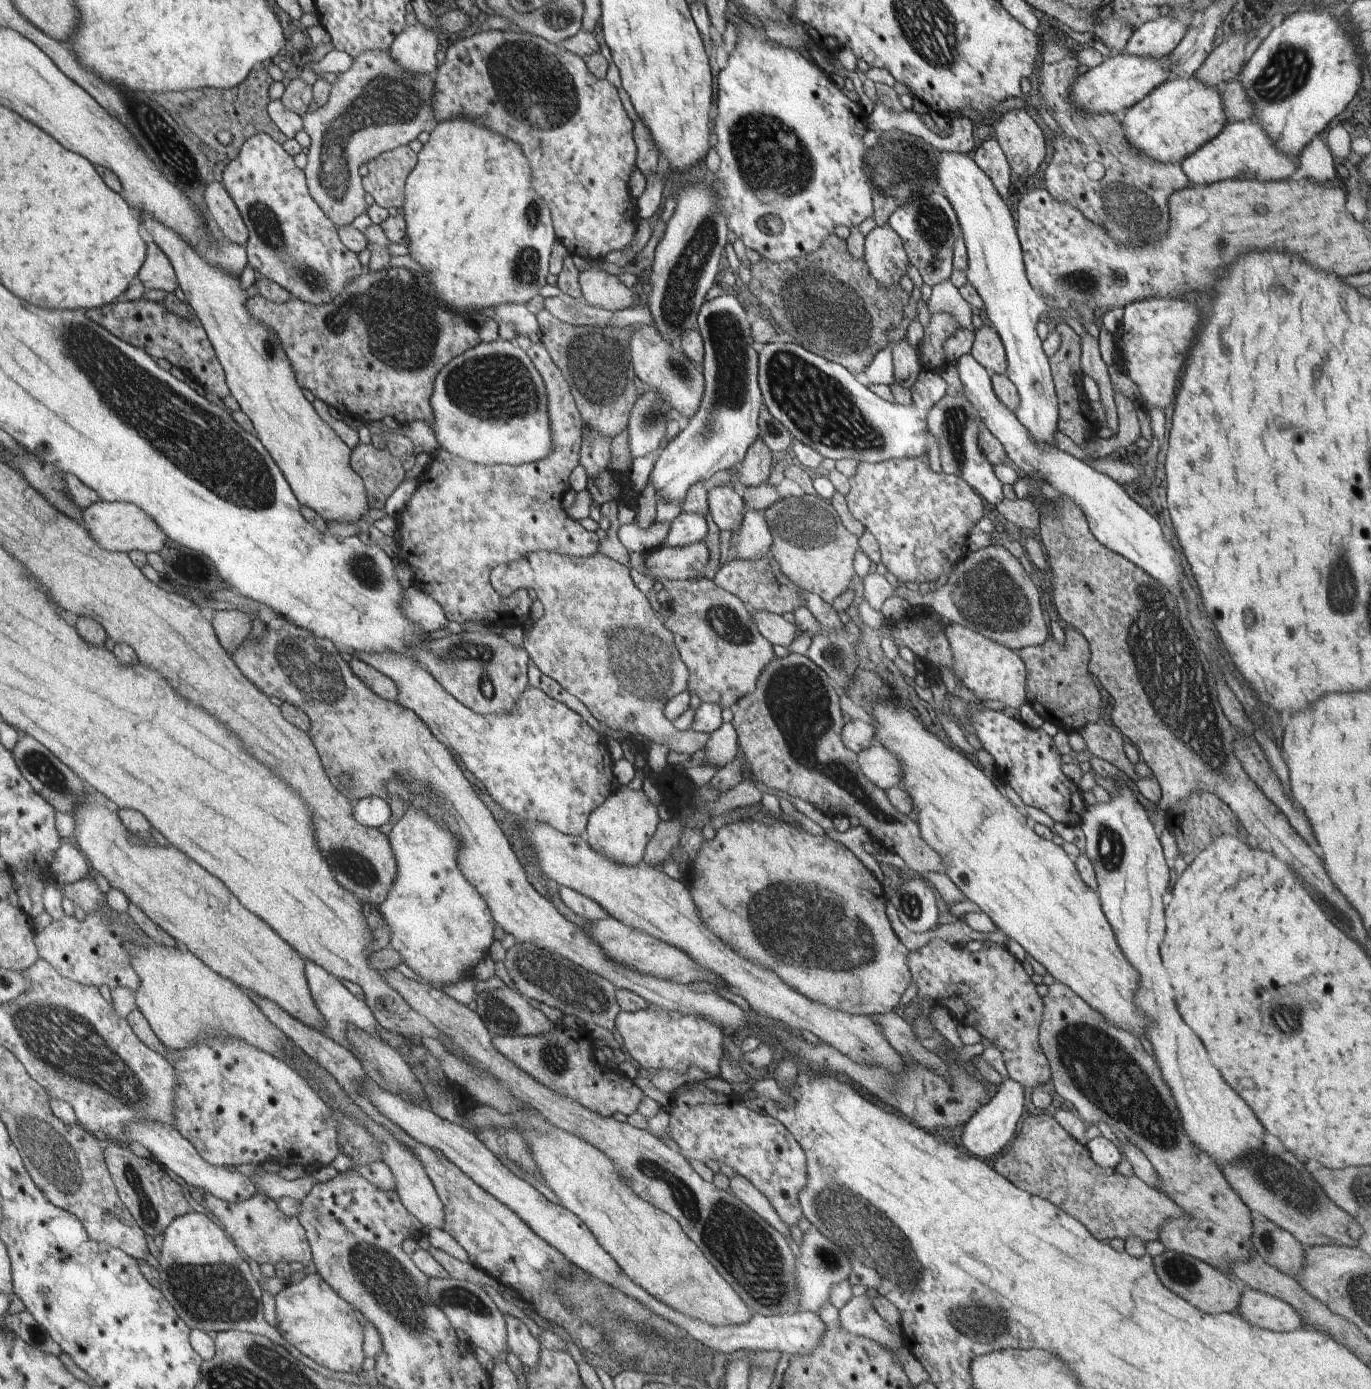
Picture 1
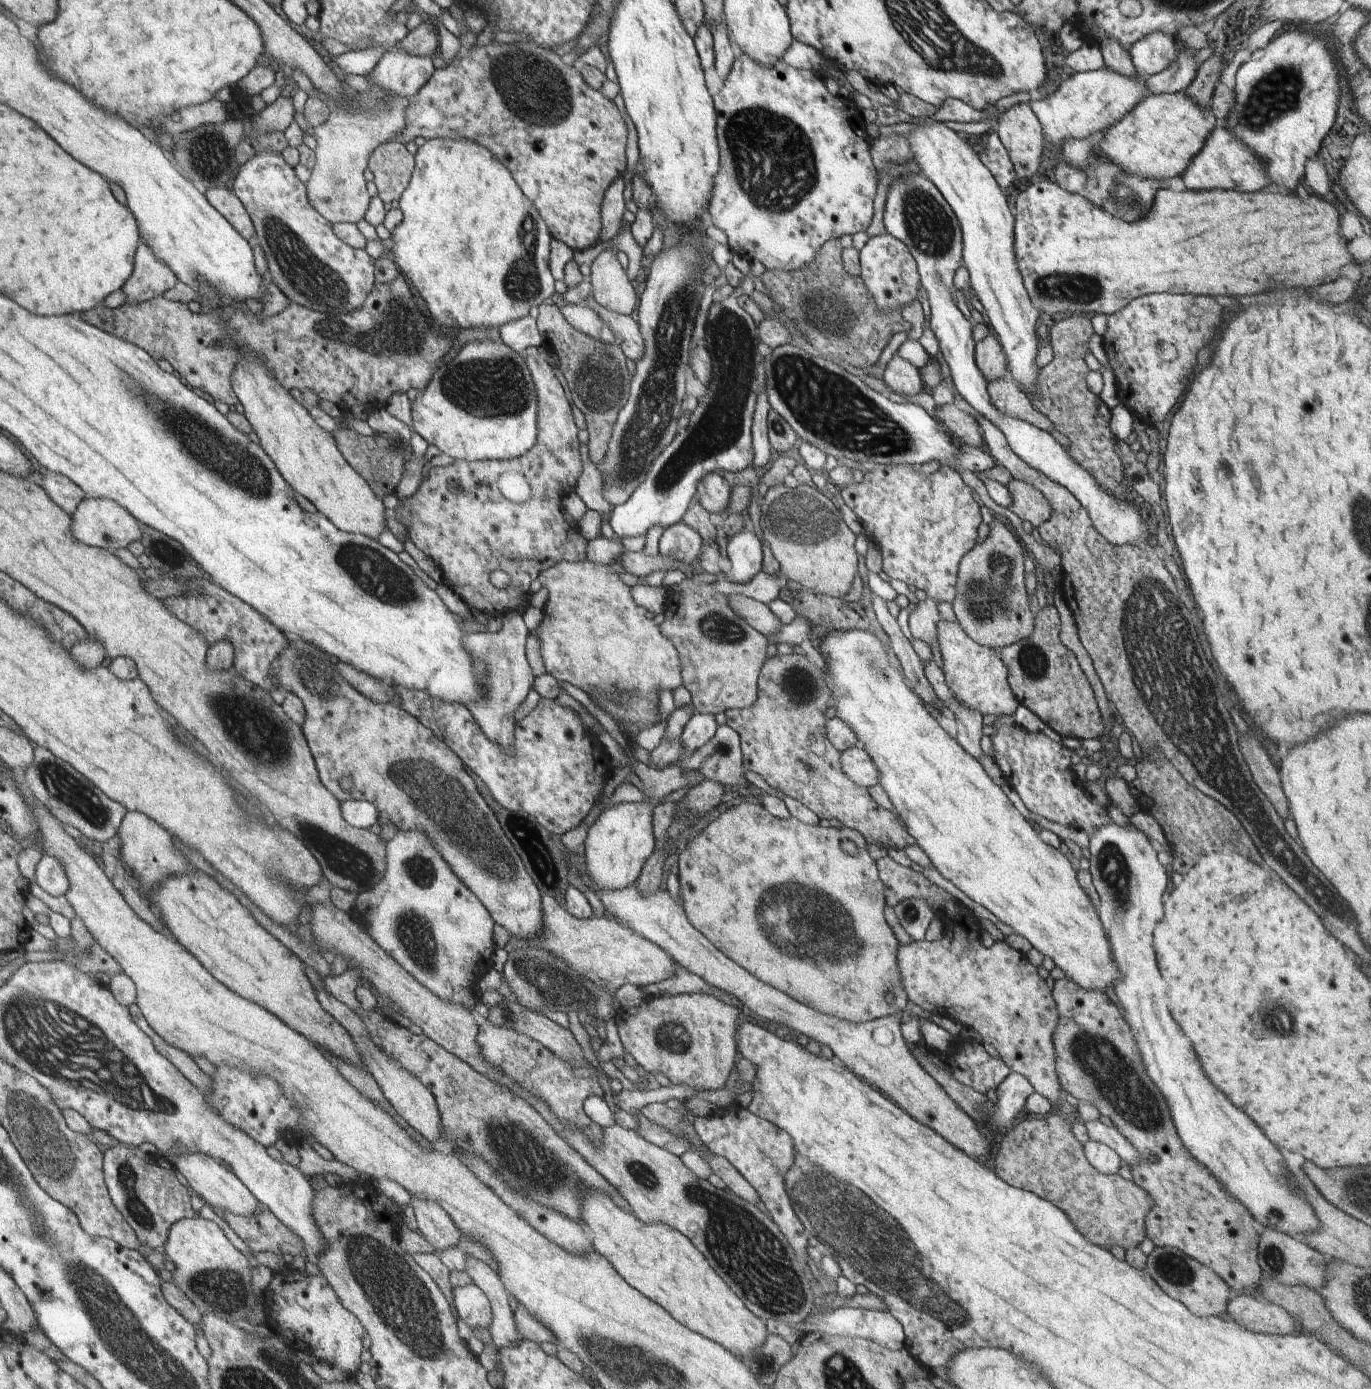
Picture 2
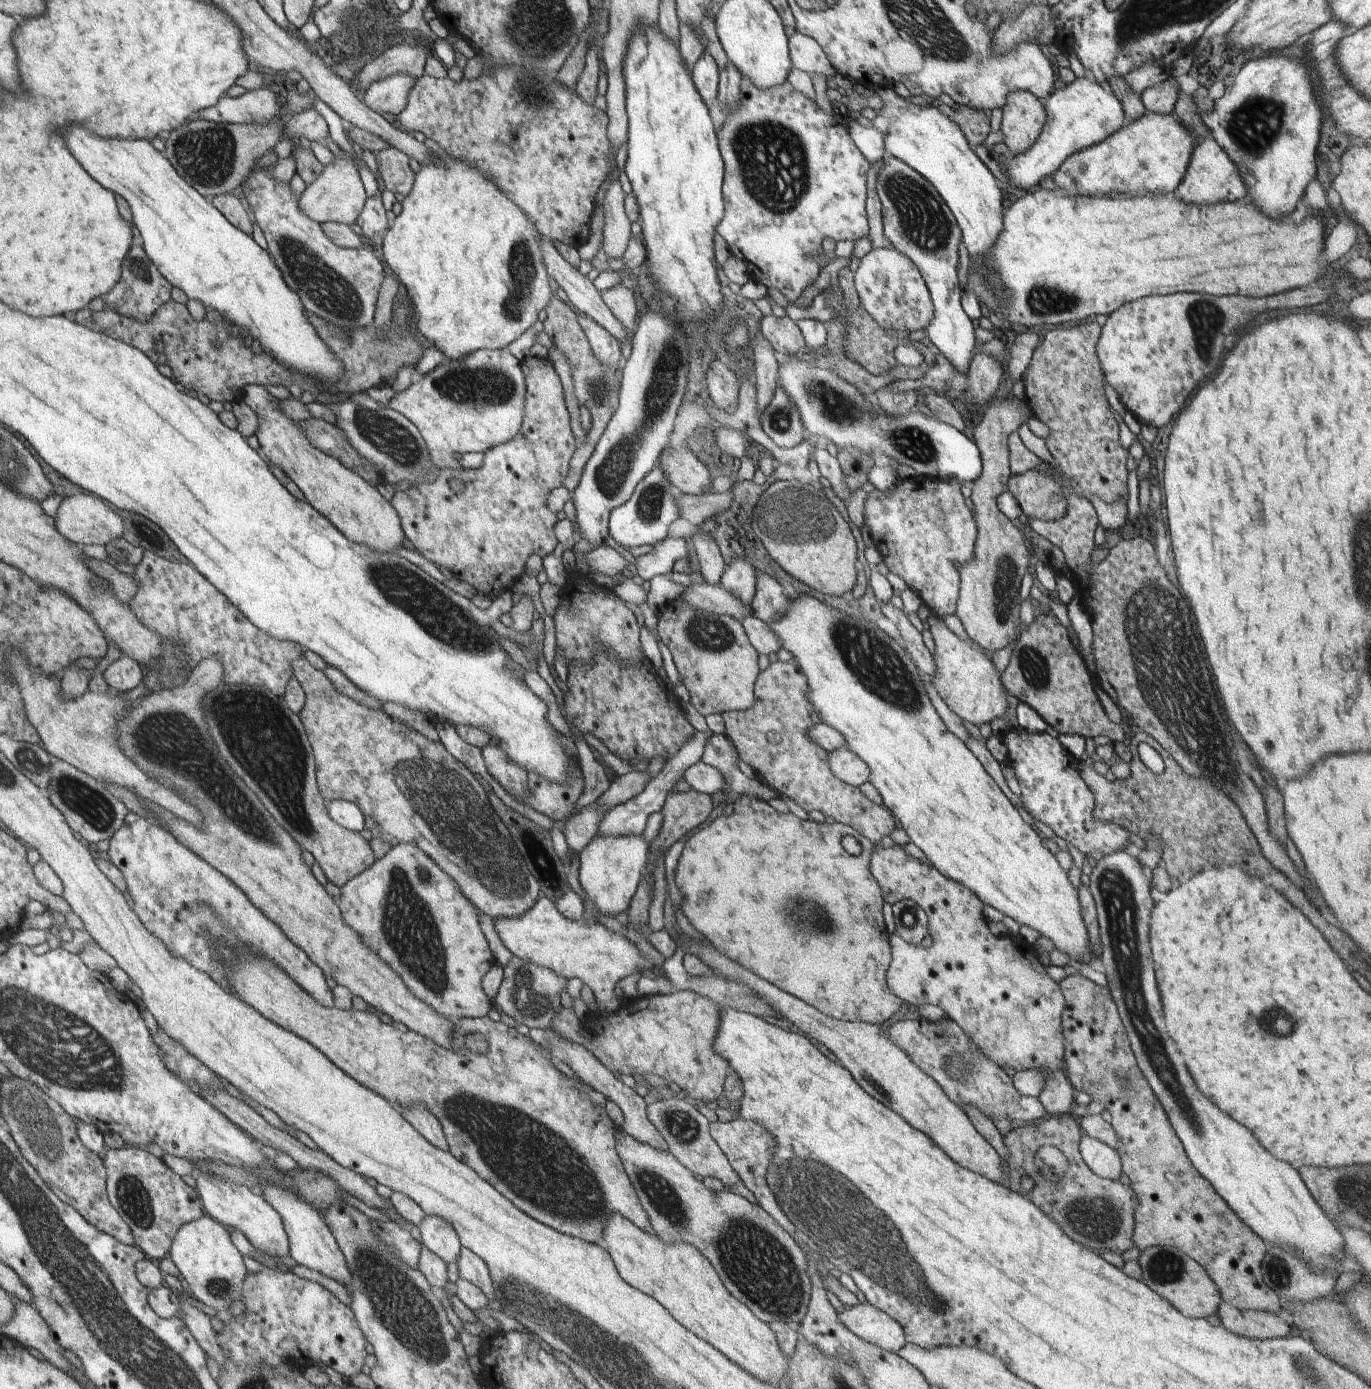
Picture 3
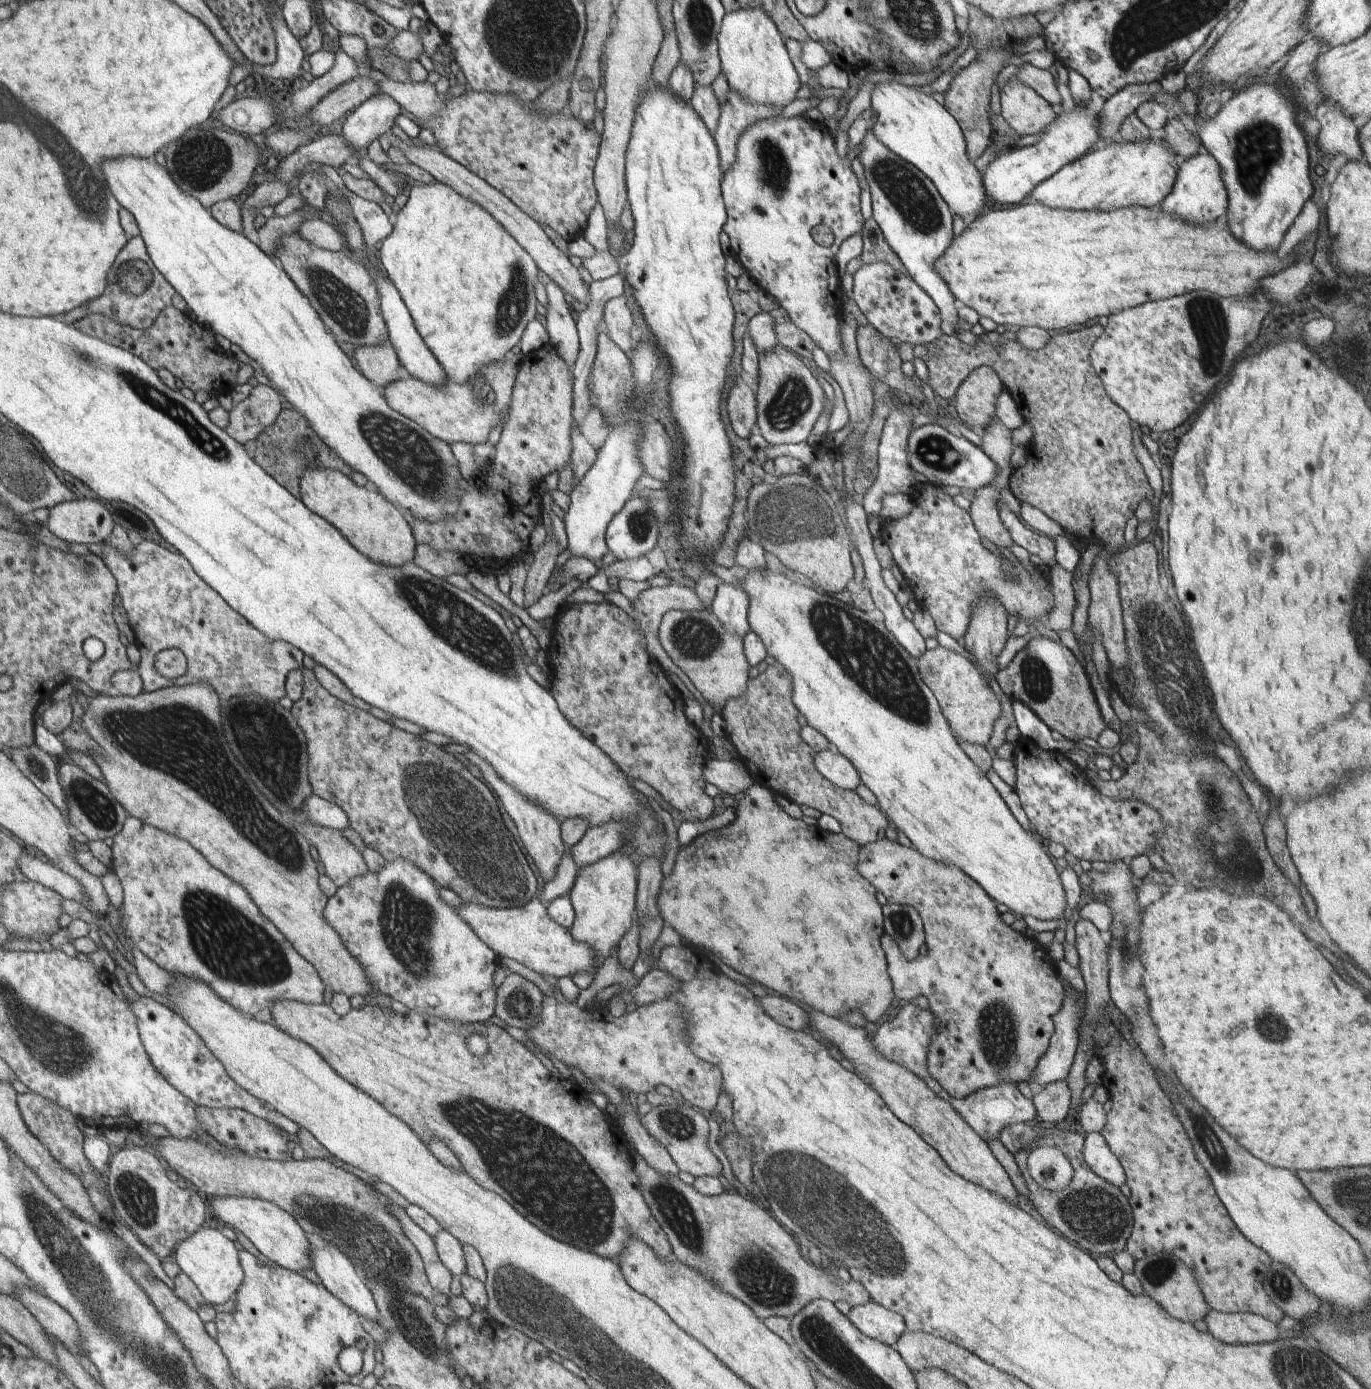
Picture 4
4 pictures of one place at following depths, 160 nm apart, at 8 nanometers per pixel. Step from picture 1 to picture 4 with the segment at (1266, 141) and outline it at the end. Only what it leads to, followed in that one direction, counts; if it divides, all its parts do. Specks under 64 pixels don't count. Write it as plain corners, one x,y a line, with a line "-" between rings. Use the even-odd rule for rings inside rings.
1196,154
1186,159
1177,171
1172,190
1162,200
1161,210
1177,221
1205,225
1227,214
1228,195
1221,179
1220,165
1210,154

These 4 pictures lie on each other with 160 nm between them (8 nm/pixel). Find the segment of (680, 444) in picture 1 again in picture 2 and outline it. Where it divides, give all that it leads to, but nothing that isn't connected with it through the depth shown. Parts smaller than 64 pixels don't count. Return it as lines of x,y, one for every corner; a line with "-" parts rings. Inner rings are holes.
729,296
724,300
714,301
710,307
705,328
706,350
709,352
713,377
707,386
704,396
698,398
697,407
693,410
688,430
677,433
672,444
654,460
648,471
647,478
636,488
626,503
615,505
608,518
609,524
616,535
624,540
629,537
645,536
652,526
668,528
680,523
688,510
697,491
698,481
716,468
732,472
744,470
753,464
754,449
751,437
751,426
757,393
764,390
762,384
764,359
759,355
757,346
761,342
758,325
740,304
737,298

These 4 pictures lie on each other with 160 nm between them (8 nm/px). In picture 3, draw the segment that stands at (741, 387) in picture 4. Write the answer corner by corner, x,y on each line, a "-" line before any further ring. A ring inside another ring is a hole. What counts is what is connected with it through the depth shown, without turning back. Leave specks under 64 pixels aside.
715,360
708,370
706,383
710,401
727,413
733,413
739,404
739,375
720,360

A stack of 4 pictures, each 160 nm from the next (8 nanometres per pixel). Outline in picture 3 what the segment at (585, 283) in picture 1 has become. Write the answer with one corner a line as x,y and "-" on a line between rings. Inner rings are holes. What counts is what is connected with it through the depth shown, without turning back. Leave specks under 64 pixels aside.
618,179
611,181
604,192
603,248
609,257
622,258
632,239
631,220
625,211
626,195
-
618,284
615,287
607,288
602,292
603,300
611,309
612,314
623,324
627,336
632,339
636,329
636,300
632,290

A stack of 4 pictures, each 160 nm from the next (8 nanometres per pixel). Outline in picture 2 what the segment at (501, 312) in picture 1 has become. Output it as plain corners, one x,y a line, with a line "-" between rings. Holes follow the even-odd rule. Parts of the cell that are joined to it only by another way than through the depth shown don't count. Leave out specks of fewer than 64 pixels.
529,314
511,320
499,326
499,340
502,340
508,347
516,353
522,354
523,351
530,346
540,346
544,344
544,340
537,327
537,319

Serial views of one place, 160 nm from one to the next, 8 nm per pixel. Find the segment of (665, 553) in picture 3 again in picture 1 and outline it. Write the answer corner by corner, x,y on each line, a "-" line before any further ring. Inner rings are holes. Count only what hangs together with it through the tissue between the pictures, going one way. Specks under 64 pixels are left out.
682,511
669,526
664,544
685,547
704,541
708,532
706,519
698,513

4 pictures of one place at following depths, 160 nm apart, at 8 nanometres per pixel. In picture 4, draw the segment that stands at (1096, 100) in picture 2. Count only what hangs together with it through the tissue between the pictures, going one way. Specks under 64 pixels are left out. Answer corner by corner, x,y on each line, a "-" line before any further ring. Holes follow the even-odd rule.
1075,105
1066,115
1057,116
1055,121
1043,130
1040,142
1027,147
1012,149
1006,154
998,155
994,162
987,166
987,172
983,174
983,185
987,198
996,204
1019,204
1024,202
1041,182
1054,176
1063,166
1082,157
1094,145
1098,144
1097,116
1099,112
1093,112
1089,108

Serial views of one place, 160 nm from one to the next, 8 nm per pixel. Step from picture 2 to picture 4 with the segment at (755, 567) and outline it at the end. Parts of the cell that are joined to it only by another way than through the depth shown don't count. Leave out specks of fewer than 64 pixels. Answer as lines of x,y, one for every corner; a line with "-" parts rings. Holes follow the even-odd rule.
721,581
717,586
712,613
729,633
738,635
742,640
751,630
748,609
748,593
743,588

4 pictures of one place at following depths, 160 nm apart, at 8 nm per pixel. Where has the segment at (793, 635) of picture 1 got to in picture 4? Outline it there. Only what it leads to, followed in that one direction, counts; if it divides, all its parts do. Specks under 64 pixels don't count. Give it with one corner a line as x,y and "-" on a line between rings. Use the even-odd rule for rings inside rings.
669,584
663,587
649,587
643,590
638,598
630,601
635,615
641,624
645,638
648,640
647,650
651,657
657,660
665,670
682,674
678,667
671,661
659,641
658,631
663,614
669,610
678,609
685,611
702,611
702,601
698,598
693,588

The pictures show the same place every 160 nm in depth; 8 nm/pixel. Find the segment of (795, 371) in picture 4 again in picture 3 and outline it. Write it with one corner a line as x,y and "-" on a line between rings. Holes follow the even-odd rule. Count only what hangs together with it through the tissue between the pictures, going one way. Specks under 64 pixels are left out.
777,385
772,400
766,405
760,419
763,431
778,446
796,446
804,440
805,426
800,411
780,385

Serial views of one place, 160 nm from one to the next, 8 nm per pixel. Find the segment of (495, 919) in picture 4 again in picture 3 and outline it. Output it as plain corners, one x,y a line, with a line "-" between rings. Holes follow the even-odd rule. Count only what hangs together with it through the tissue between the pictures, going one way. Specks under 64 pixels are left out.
540,896
534,906
522,916
494,920
496,929
502,944
512,952
514,957
523,961
536,963
538,966
553,970
558,976
565,979
580,978
583,984
589,986
595,994
599,1014
609,1017
619,1010
620,1004
613,995
617,982
632,973
641,975
642,969
651,969
651,963
646,961
636,944
625,937
625,932
615,926
616,930
608,930
603,924
588,922
586,920
571,921
556,908
556,905
548,897

